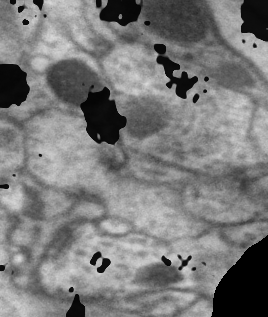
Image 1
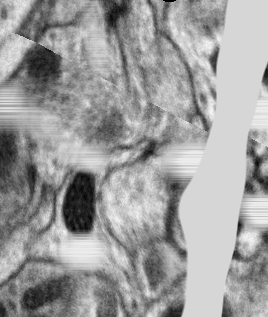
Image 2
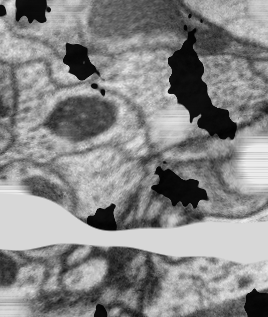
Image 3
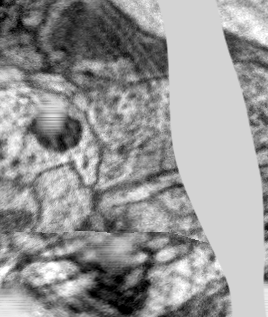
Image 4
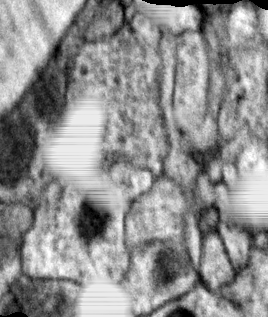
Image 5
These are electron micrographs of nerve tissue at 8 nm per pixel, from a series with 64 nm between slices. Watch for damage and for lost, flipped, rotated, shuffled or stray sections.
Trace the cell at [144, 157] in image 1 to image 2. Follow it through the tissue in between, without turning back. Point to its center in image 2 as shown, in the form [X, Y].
[160, 120]

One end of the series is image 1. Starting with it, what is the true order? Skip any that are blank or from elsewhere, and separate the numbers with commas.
1, 2, 3, 4, 5

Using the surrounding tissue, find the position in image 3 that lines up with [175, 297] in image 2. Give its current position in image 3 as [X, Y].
[17, 261]

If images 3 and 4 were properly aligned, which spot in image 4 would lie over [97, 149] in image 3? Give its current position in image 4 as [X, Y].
[65, 165]

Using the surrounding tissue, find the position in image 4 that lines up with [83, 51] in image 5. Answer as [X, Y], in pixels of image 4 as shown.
[263, 74]

